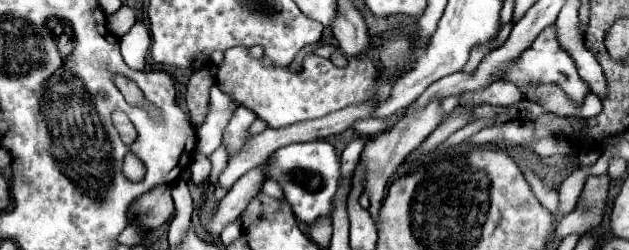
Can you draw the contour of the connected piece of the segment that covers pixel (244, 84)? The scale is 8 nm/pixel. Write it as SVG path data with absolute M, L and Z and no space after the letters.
M230 48L218 64L216 80L220 90L230 94L238 104L250 108L258 118L266 120L270 128L286 128L368 100L374 92L378 74L368 56L352 58L344 68L336 68L330 60L308 54L302 62L302 70L294 72L288 66L282 68L272 60L266 60L266 56L252 58L248 48Z

